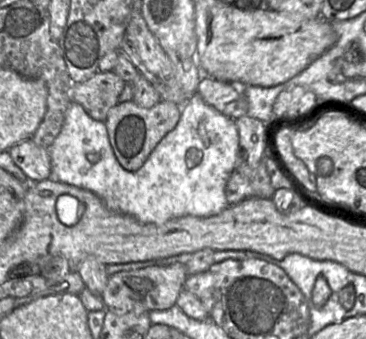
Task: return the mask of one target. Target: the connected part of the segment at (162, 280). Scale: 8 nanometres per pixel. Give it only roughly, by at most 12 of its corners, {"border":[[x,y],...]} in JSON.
{"border":[[184,263],[115,273],[101,295],[116,315],[167,310]]}

